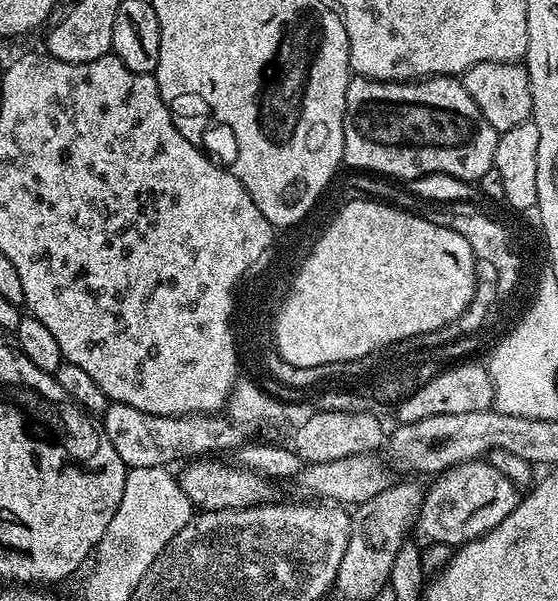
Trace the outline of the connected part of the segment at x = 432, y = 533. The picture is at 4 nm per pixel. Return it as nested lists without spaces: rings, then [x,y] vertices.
[[[485,459],[471,460],[449,467],[436,476],[425,491],[424,501],[413,526],[414,542],[421,548],[435,544],[458,547],[479,538],[499,525],[514,511],[520,490]]]

